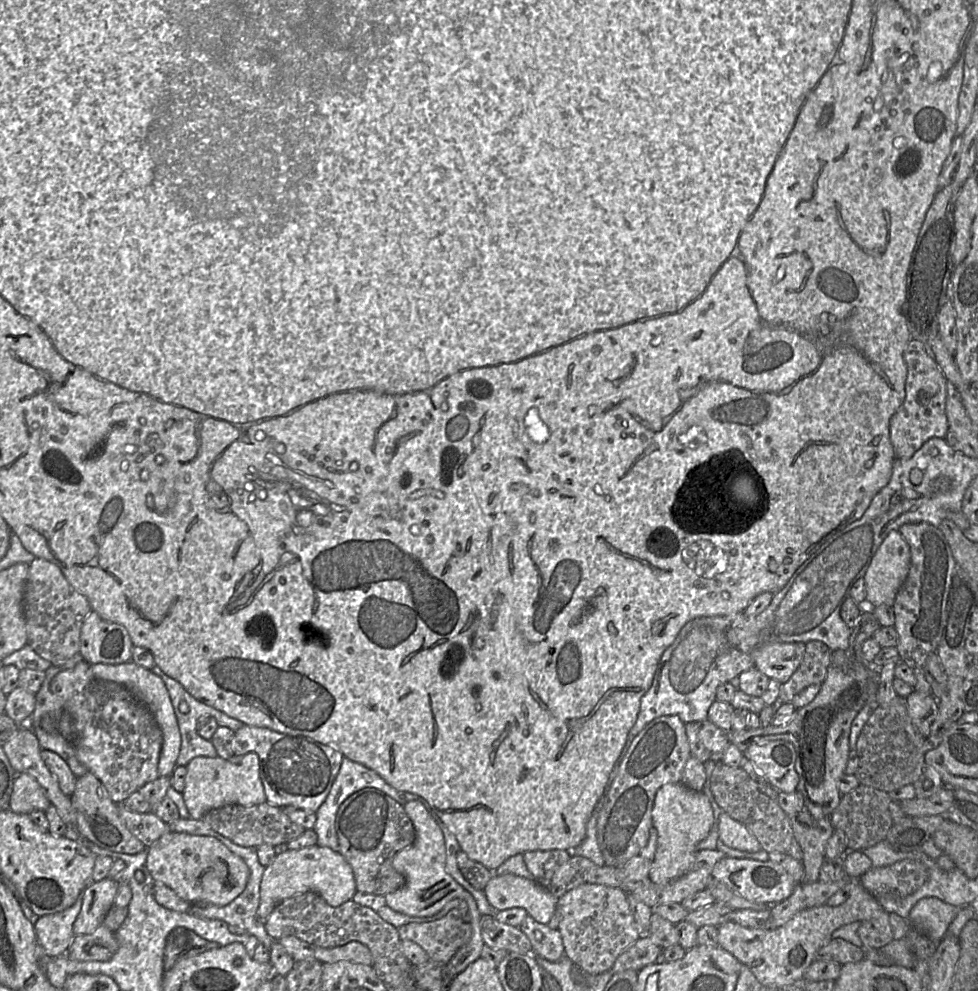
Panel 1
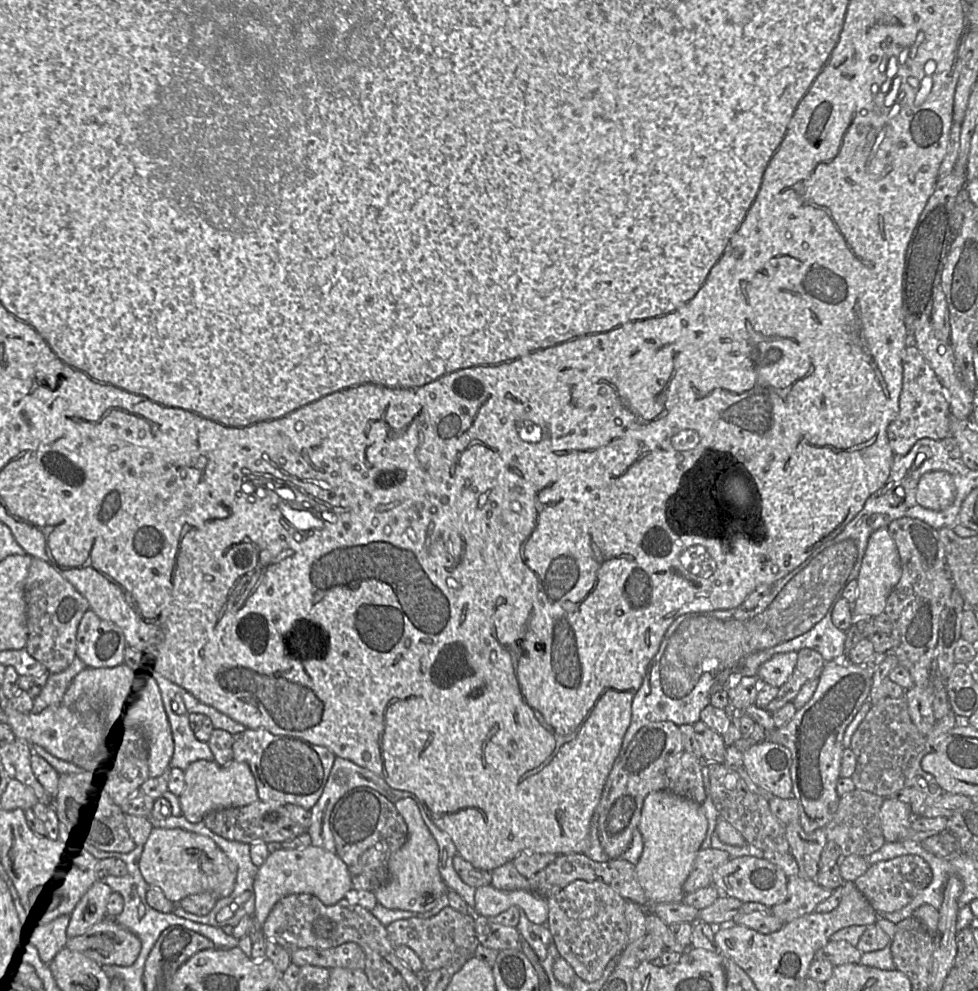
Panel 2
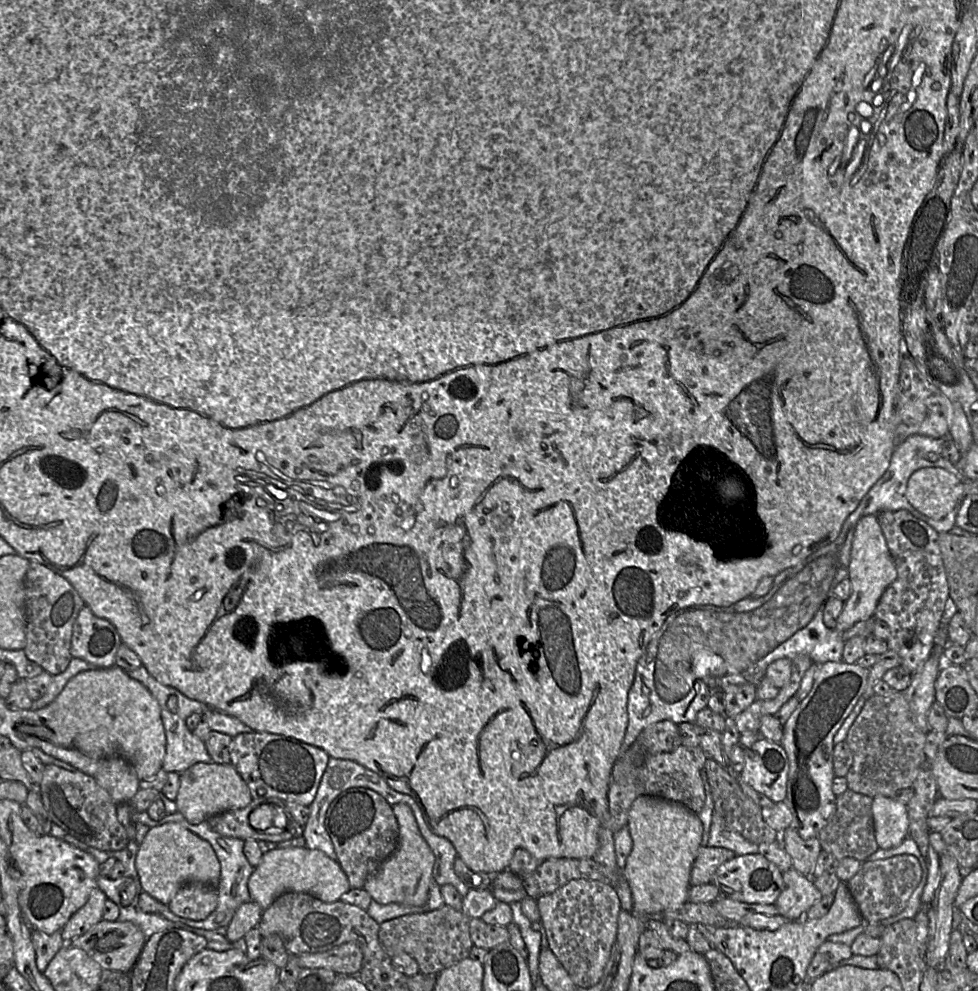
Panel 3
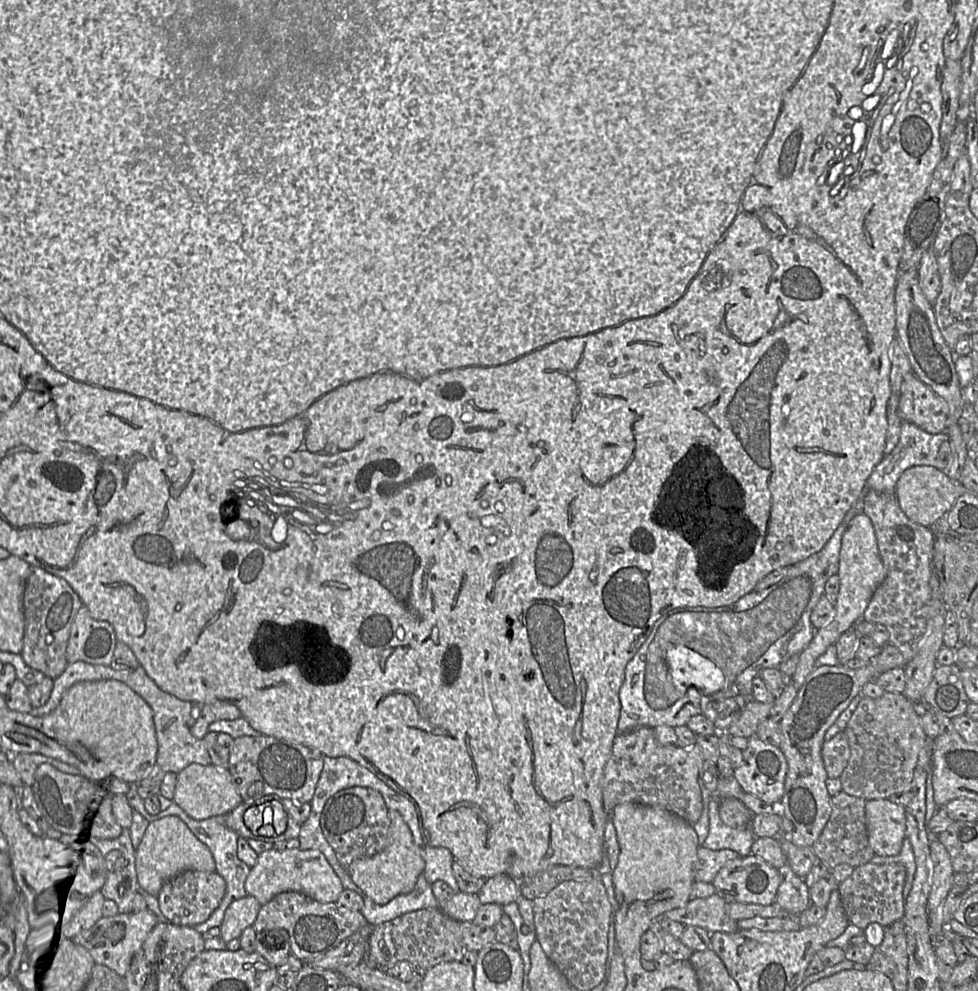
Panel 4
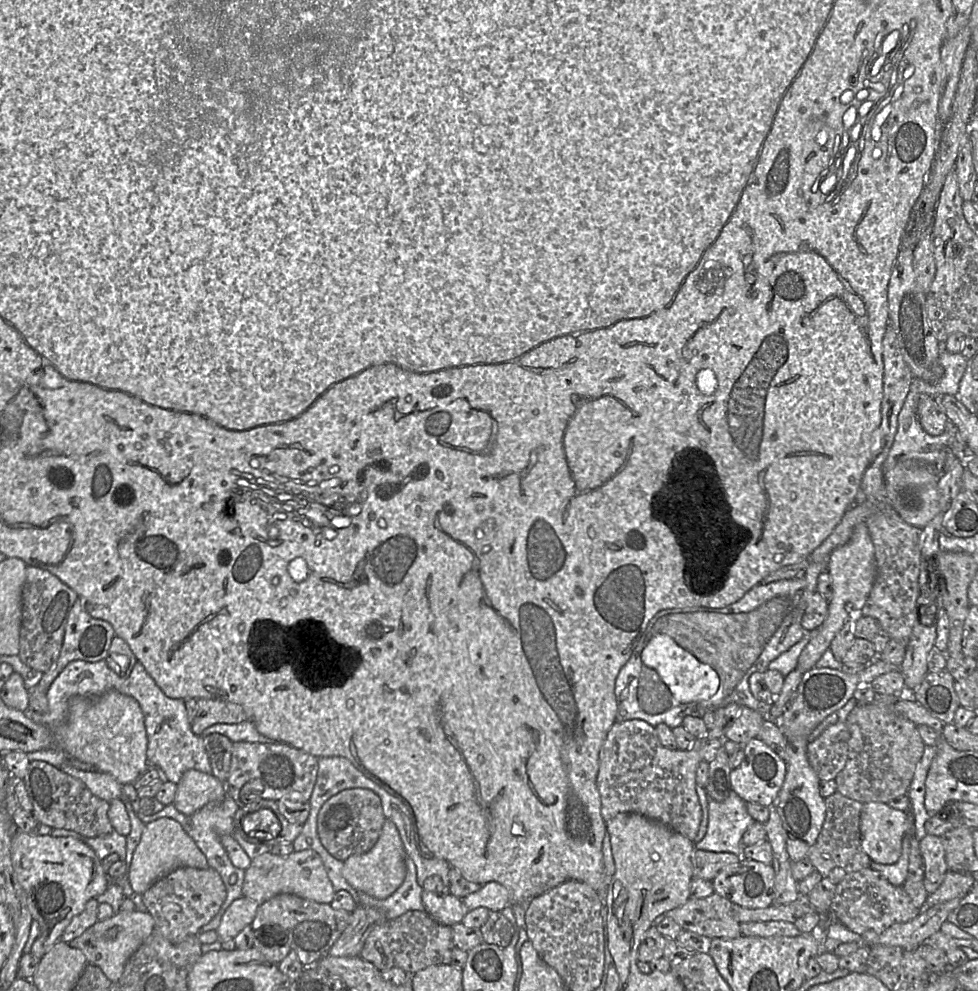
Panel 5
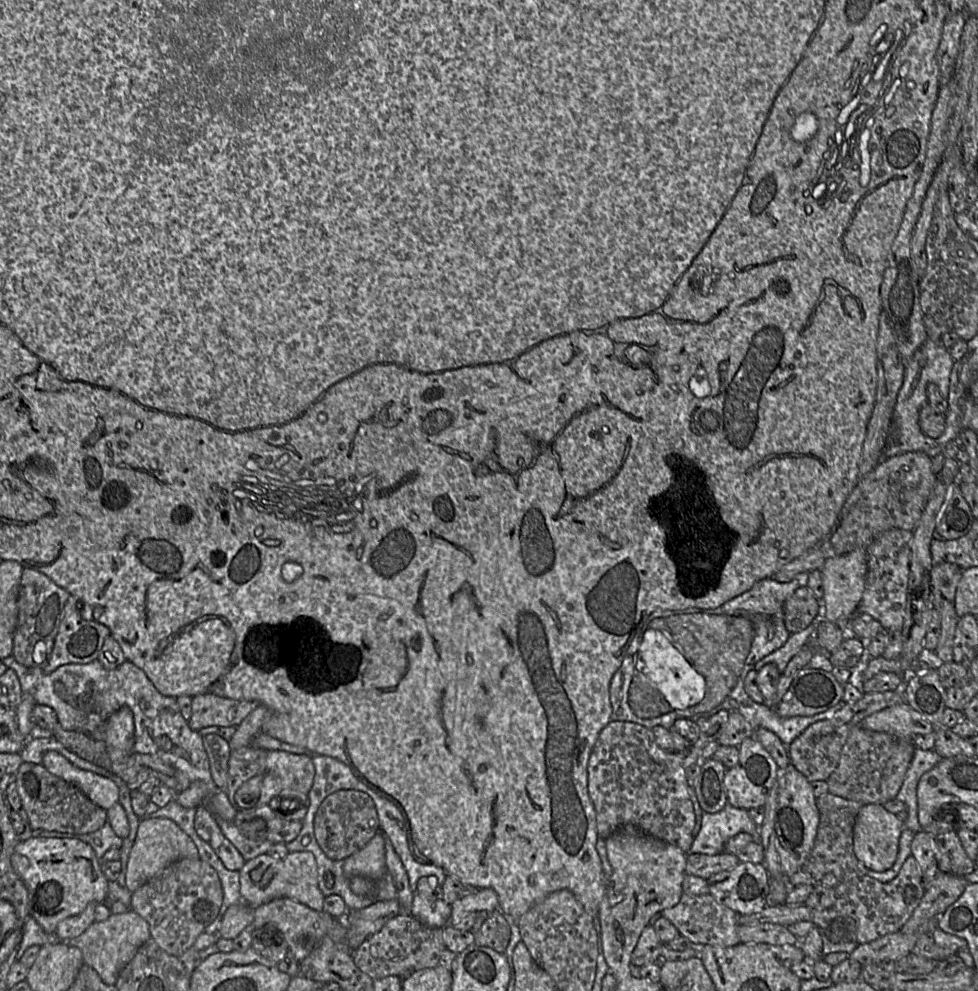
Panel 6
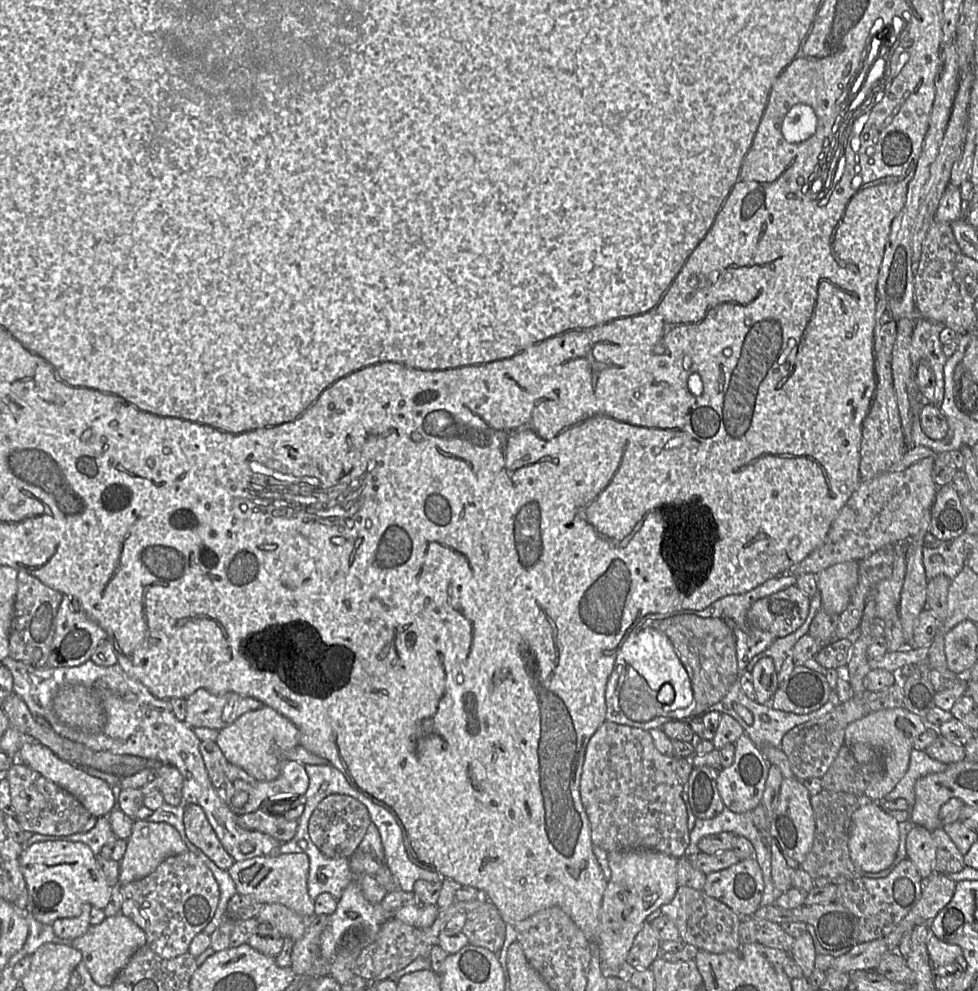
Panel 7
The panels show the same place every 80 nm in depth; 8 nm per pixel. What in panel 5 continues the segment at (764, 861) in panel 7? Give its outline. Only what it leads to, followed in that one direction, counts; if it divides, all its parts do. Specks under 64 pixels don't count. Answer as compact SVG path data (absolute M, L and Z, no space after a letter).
M733 790L721 802L709 800L708 826L704 838L695 844L695 849L711 852L729 852L742 856L745 845L742 842L743 834L753 824L754 819L747 810L747 802Z

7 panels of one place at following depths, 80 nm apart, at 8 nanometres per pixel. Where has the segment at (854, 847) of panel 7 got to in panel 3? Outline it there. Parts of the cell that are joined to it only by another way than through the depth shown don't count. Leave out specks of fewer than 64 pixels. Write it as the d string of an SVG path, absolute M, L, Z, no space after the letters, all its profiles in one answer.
M874 797L872 803L875 837L880 849L898 846L908 837L907 805L890 797Z

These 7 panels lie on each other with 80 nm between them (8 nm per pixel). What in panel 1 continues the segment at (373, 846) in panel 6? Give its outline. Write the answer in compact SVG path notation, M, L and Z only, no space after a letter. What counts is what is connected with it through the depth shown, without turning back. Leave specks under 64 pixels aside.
M409 801L403 806L413 823L416 838L410 846L397 852L392 859L392 867L405 877L405 884L384 895L386 905L408 916L426 917L439 912L450 900L459 898L468 904L470 923L471 920L480 921L479 917L482 917L482 914L474 897L446 872L445 840L440 826L434 819L435 814L418 801Z

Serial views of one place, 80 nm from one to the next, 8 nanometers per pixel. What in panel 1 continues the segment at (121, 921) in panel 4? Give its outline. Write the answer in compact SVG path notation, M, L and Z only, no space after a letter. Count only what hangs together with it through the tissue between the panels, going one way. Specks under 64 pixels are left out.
M101 924L91 934L75 936L65 955L77 961L108 961L117 949L115 932Z

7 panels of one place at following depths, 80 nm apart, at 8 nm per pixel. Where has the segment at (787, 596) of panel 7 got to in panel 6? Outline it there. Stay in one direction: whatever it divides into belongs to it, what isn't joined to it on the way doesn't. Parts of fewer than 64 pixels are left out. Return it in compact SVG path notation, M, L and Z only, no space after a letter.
M801 586L783 605L786 629L791 633L799 632L813 622L821 619L822 603L806 586Z

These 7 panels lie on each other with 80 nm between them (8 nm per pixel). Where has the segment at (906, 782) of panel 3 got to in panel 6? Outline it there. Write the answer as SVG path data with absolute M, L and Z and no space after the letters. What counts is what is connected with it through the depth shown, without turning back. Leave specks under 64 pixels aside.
M855 725L850 729L836 769L827 779L829 792L863 804L883 805L897 796L915 750L916 746L910 739L900 739L886 732Z

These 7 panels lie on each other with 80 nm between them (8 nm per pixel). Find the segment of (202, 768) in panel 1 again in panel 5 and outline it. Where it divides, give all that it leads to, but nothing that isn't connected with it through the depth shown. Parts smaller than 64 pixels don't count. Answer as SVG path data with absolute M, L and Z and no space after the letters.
M190 769L177 783L173 800L175 808L191 815L211 802L220 802L227 795L226 783L212 774Z

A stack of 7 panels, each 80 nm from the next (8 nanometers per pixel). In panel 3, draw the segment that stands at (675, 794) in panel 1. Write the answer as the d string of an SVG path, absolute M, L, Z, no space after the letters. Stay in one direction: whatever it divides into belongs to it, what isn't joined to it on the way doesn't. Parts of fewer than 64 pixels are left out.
M641 795L632 803L626 826L633 845L620 871L632 893L632 914L646 922L650 915L680 908L688 901L691 870L701 846L703 824L698 813L678 802Z

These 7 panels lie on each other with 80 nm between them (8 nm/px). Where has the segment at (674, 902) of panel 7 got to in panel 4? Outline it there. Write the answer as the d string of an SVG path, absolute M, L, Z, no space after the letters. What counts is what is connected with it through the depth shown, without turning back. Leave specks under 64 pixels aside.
M715 893L707 898L693 898L682 908L665 912L665 918L678 921L685 926L698 926L709 933L733 933L738 930L737 922L727 913L727 901Z

